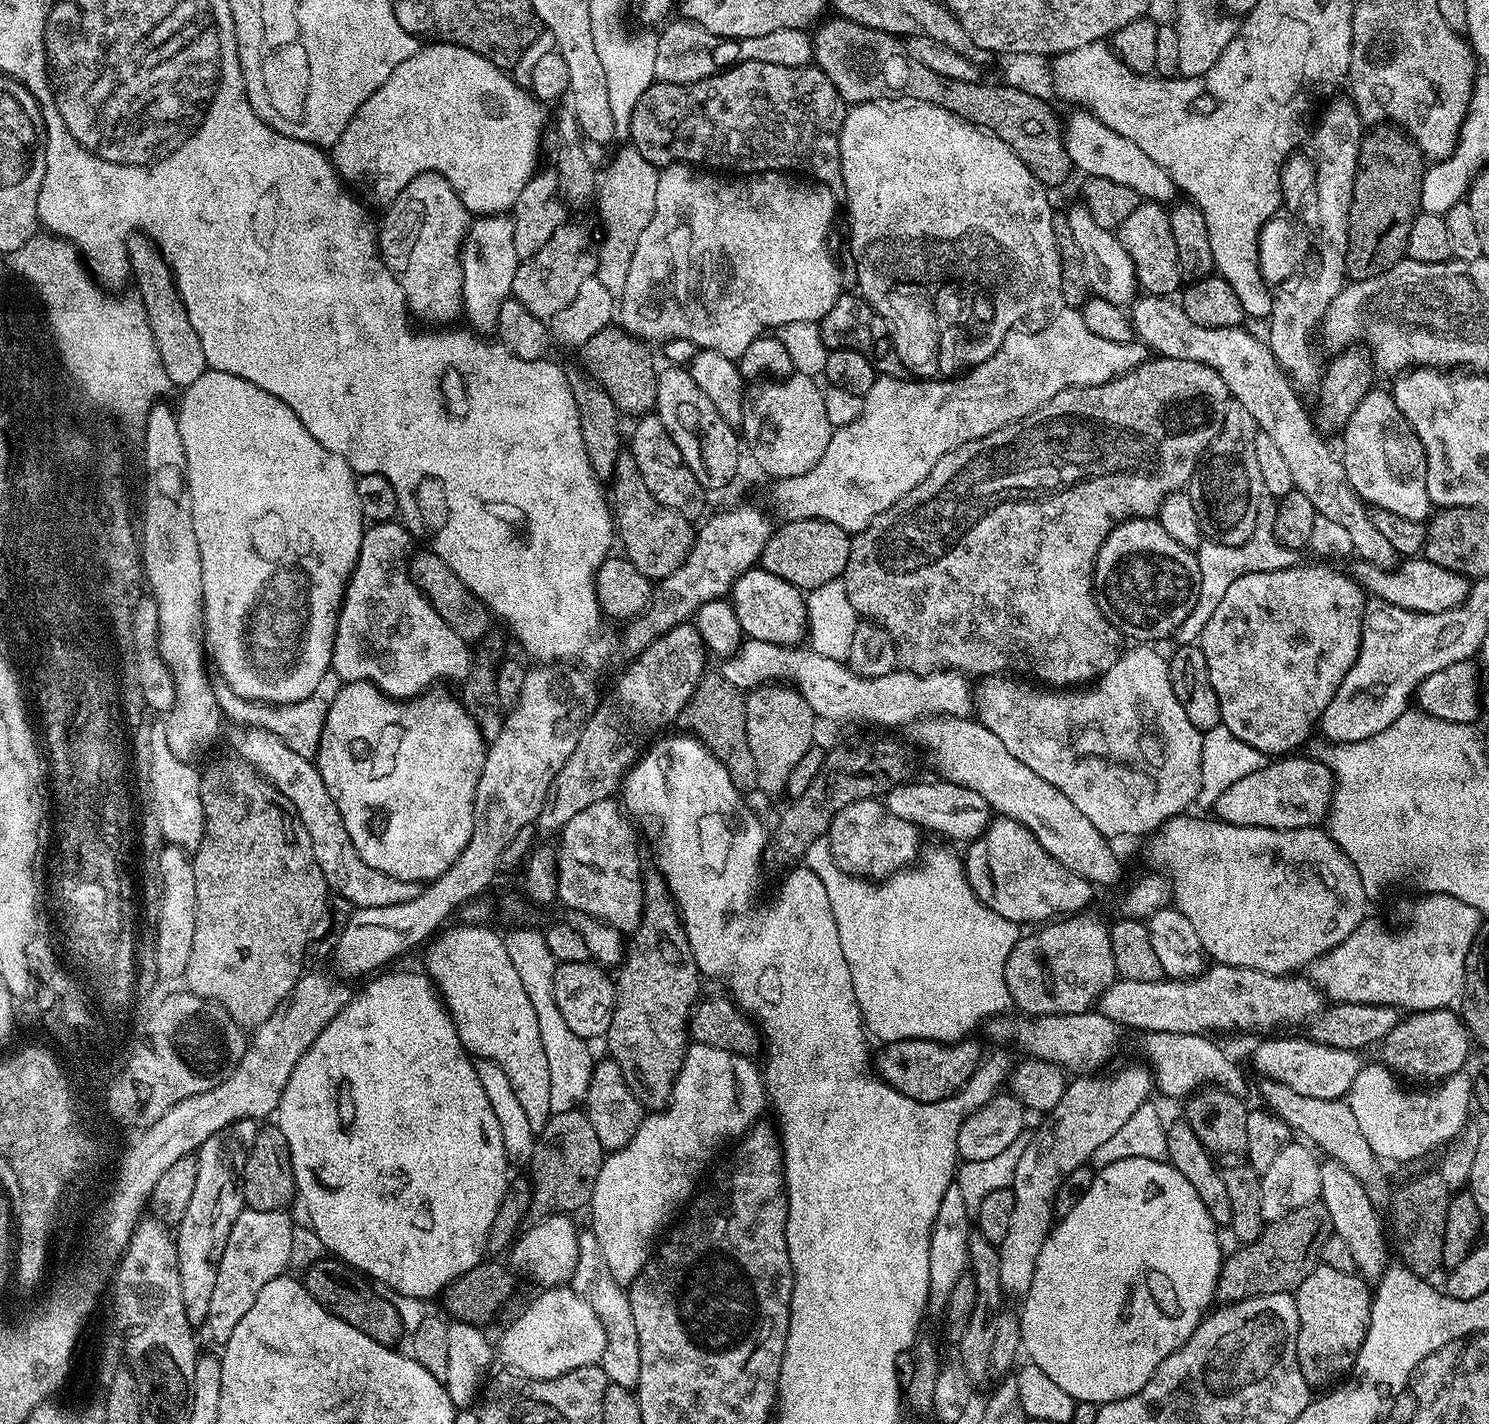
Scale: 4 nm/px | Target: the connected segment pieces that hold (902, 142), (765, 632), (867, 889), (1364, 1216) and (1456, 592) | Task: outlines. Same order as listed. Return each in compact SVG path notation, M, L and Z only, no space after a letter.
M893 98L891 100L868 100L864 104L851 105L845 111L844 121L838 133L838 156L840 152L840 176L844 179L844 196L848 199L848 220L852 223L852 252L856 256L860 256L860 261L856 264L856 284L859 295L865 300L871 308L874 309L876 315L884 321L886 325L887 335L892 336L892 348L896 351L896 356L900 359L900 364L905 368L905 373L911 374L916 378L936 378L942 376L952 376L957 372L963 371L971 367L975 363L976 358L969 354L967 348L978 348L982 342L980 338L988 336L997 339L999 336L1005 335L1013 329L1013 326L1019 325L1018 322L1024 322L1032 319L1034 316L1051 317L1055 309L1057 309L1063 301L1062 290L1062 274L1061 274L1061 258L1058 256L1058 246L1054 238L1054 226L1052 218L1054 209L1048 201L1049 189L1040 183L1037 176L1027 168L1022 162L1022 158L1018 158L1018 154L1010 146L1006 146L1006 142L1002 142L997 136L990 132L985 132L983 128L976 127L975 124L968 120L962 119L961 116L955 116L950 110L946 110L942 106L934 106L930 102L922 102L921 100L905 100L903 98Z
M762 567L751 568L736 579L736 585L730 593L730 603L747 639L789 646L799 645L803 641L800 639L805 639L808 630L805 593Z
M932 848L923 856L924 853L919 857L915 866L893 872L879 882L873 882L868 878L851 876L849 872L843 872L836 865L835 860L831 858L807 861L806 867L814 874L818 874L818 878L822 878L822 886L826 886L826 898L830 898L830 910L834 910L834 922L838 922L838 942L842 942L842 954L846 954L846 962L850 968L850 978L854 986L856 1001L860 1007L860 1013L864 1016L865 1029L873 1037L876 1035L880 1042L936 1040L939 1044L959 1044L961 1040L971 1033L968 1031L979 1020L982 1022L987 1018L994 1018L1005 1013L1012 1004L1012 999L1006 990L1006 982L1004 981L1004 967L1010 950L1022 935L1022 928L1021 925L1002 918L1002 914L994 914L994 910L990 910L977 898L968 881L965 861L961 857L959 860L954 853L947 852L944 848Z
M1324 1162L1320 1165L1320 1177L1322 1178L1322 1186L1320 1194L1322 1203L1326 1206L1326 1210L1330 1210L1330 1218L1332 1219L1333 1233L1342 1243L1348 1247L1348 1252L1352 1255L1351 1267L1355 1269L1359 1275L1363 1276L1365 1281L1376 1282L1383 1276L1385 1268L1389 1267L1388 1252L1390 1256L1390 1244L1386 1239L1386 1228L1380 1225L1380 1216L1376 1213L1377 1205L1366 1194L1366 1190L1362 1186L1362 1182L1358 1178L1354 1178L1354 1174L1337 1162Z
M1423 558L1405 559L1395 570L1385 570L1363 562L1357 565L1356 572L1354 571L1355 579L1373 597L1409 608L1412 612L1450 612L1464 603L1468 596L1469 577L1454 570L1446 570Z

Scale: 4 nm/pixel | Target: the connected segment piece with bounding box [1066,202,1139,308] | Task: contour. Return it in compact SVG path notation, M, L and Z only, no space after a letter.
M1076 202L1066 215L1070 222L1071 234L1078 248L1082 250L1083 261L1086 262L1089 289L1095 297L1100 297L1116 306L1131 305L1138 294L1139 284L1134 270L1133 259L1126 253L1120 237L1111 229L1104 228L1094 222L1093 216L1083 203Z

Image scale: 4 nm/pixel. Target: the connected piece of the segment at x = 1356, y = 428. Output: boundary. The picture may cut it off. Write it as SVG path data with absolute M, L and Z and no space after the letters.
M1373 390L1355 402L1356 409L1353 412L1351 409L1343 421L1342 463L1350 486L1365 505L1373 509L1390 510L1390 514L1402 514L1402 518L1427 521L1430 501L1426 490L1426 454L1418 434L1402 410L1398 410L1391 391Z

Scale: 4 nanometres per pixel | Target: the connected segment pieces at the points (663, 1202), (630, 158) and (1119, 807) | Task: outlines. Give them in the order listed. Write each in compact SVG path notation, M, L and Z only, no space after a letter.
M689 1043L684 1065L676 1073L666 1107L645 1115L626 1147L605 1155L604 1165L598 1170L598 1182L594 1182L590 1230L598 1238L598 1246L602 1246L602 1255L606 1257L606 1266L610 1266L610 1274L614 1274L614 1282L631 1285L632 1279L648 1261L654 1241L661 1235L660 1227L691 1201L698 1188L696 1179L707 1166L708 1159L727 1140L735 1141L743 1136L761 1117L759 1114L764 1104L766 1108L766 1084L761 1069L759 1072L752 1063L749 1057L739 1056L730 1050L718 1050L718 1046Z
M631 146L618 149L616 157L611 160L612 157L603 165L594 193L594 205L600 211L600 224L604 227L600 248L595 249L596 277L602 286L606 286L606 290L610 290L613 298L618 298L624 293L626 274L630 274L634 246L638 246L642 230L650 226L660 172L657 165L646 162L646 158L642 158L642 154L638 154L638 150Z
M1132 646L1132 648L1121 655L1118 662L1114 662L1114 666L1110 666L1110 670L1106 670L1103 676L1099 677L1091 685L1089 692L1080 692L1084 690L1045 690L1043 687L1032 684L1015 684L1012 680L1007 680L1007 675L993 674L983 677L976 688L976 712L975 719L992 731L998 739L1001 740L1002 746L1006 746L1006 750L1010 750L1010 754L1014 754L1014 758L1018 758L1018 762L1026 762L1026 766L1030 766L1030 770L1034 770L1034 774L1039 774L1041 778L1046 778L1046 782L1050 782L1050 786L1058 786L1058 790L1062 790L1062 794L1066 794L1066 798L1070 798L1070 802L1074 802L1074 806L1078 806L1078 810L1082 810L1082 814L1086 814L1086 818L1090 818L1090 823L1094 825L1103 836L1115 838L1115 836L1140 836L1150 834L1156 830L1165 820L1169 820L1171 816L1179 816L1187 813L1189 809L1195 805L1196 795L1200 789L1200 771L1202 770L1202 742L1204 741L1201 729L1195 728L1194 725L1186 718L1186 710L1182 710L1182 702L1178 702L1178 698L1172 689L1170 682L1170 674L1168 673L1168 661L1162 655L1159 656L1152 646Z

